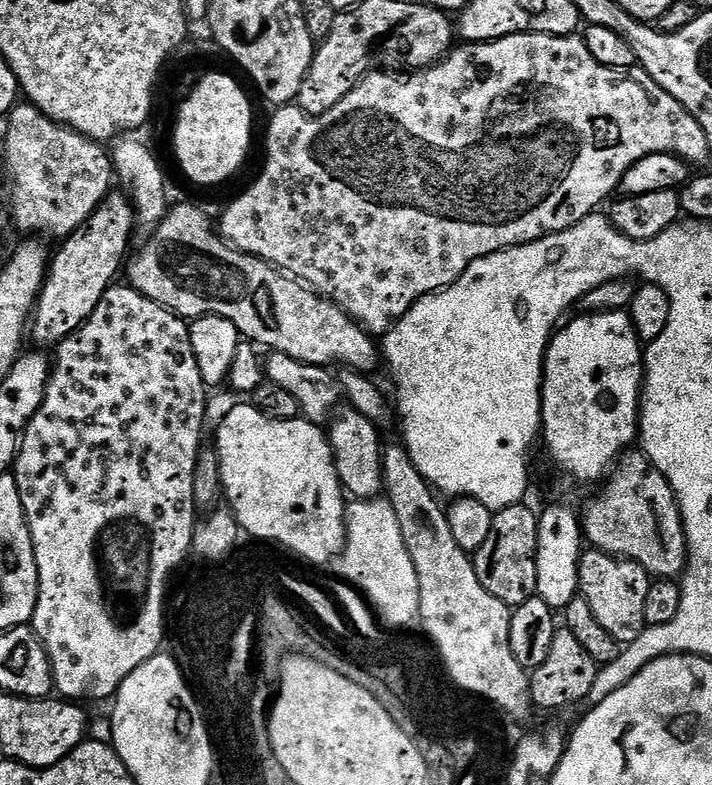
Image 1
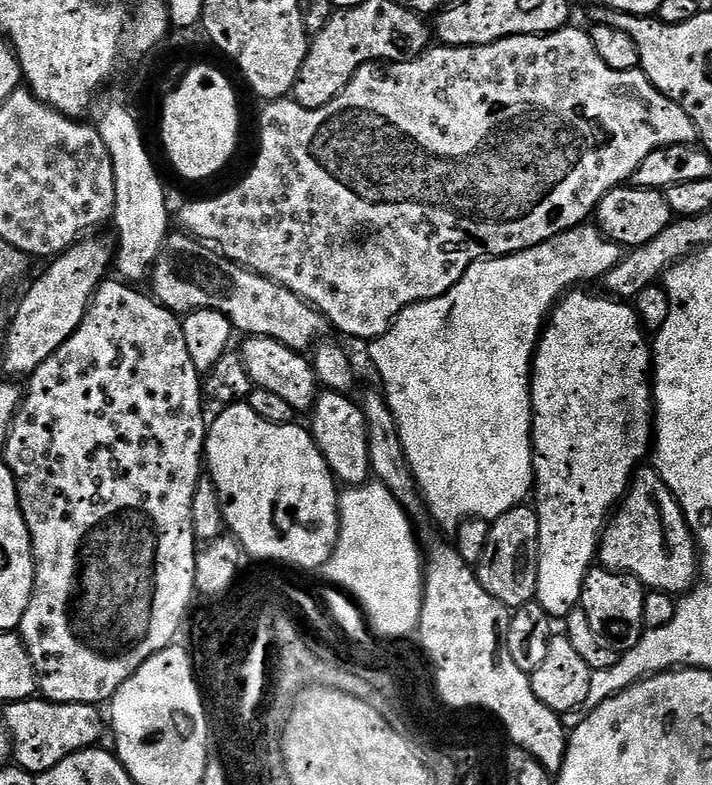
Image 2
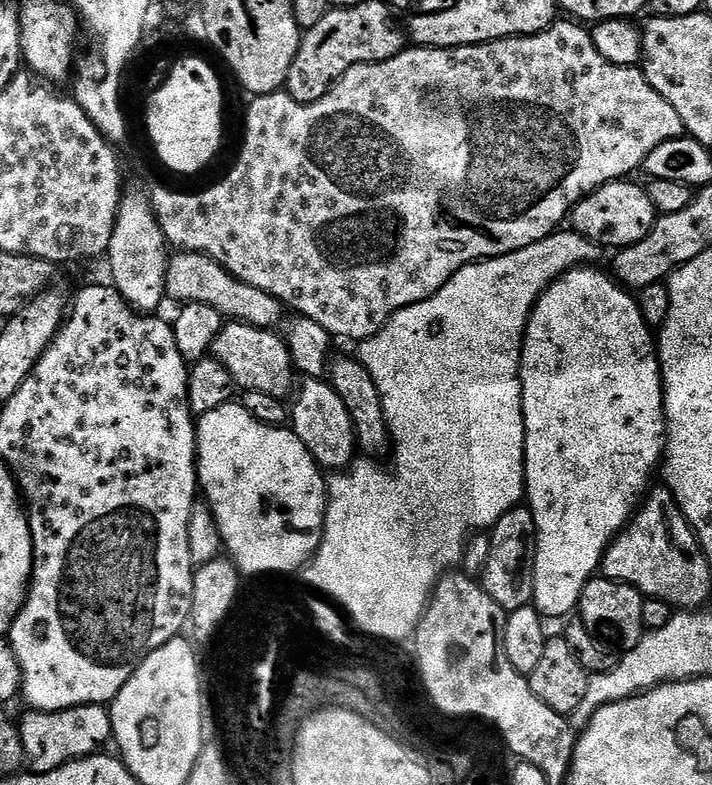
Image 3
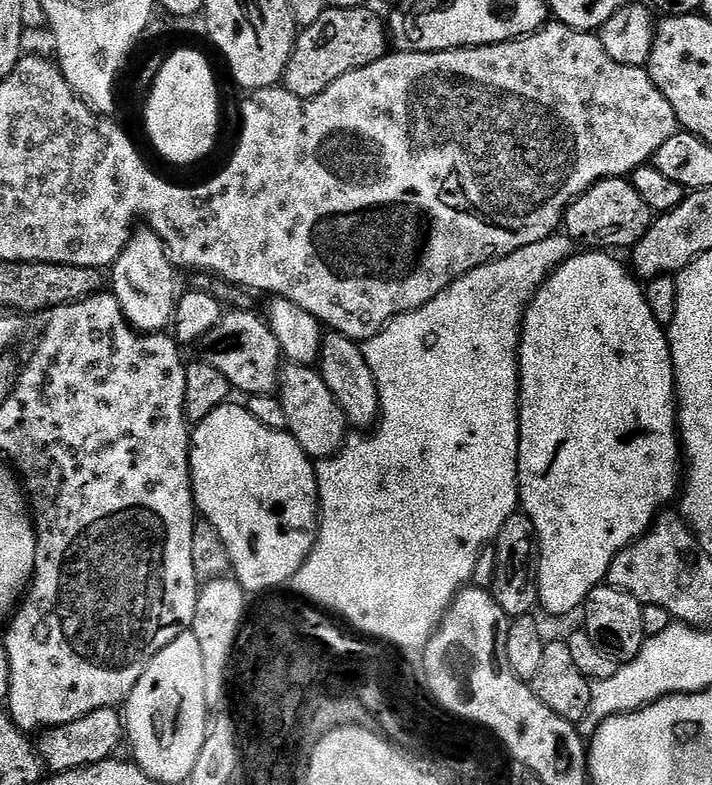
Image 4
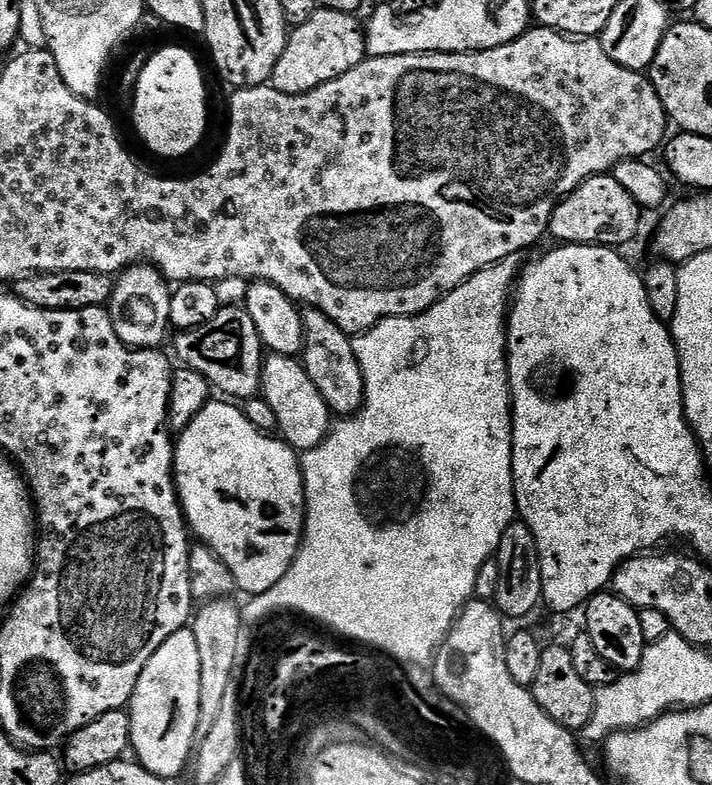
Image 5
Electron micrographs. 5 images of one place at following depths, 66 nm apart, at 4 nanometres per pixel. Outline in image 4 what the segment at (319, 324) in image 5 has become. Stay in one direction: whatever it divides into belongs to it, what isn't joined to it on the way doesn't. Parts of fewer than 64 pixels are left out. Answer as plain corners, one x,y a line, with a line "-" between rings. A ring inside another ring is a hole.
329,331
320,341
318,371
353,429
368,430
379,421
378,382
374,382
374,374
366,362
364,349
357,341
346,338
341,332

